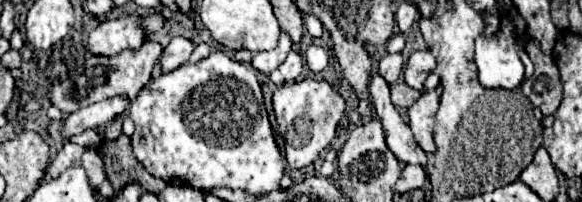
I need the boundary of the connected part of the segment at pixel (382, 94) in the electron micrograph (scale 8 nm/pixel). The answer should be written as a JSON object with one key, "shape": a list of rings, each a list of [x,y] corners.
{"shape":[[[373,74],[373,76],[371,76],[369,92],[371,92],[373,104],[375,104],[377,118],[381,120],[383,130],[385,130],[387,148],[395,154],[395,158],[397,158],[399,162],[425,166],[425,164],[427,164],[427,156],[425,156],[425,152],[417,146],[411,128],[403,122],[401,114],[399,114],[397,108],[393,106],[391,98],[389,98],[389,86],[387,86],[387,82],[385,82],[379,74]]]}

